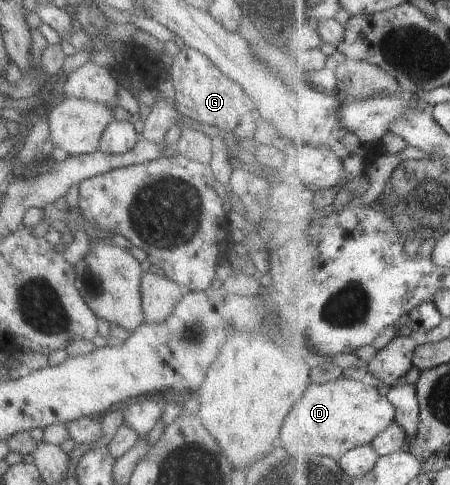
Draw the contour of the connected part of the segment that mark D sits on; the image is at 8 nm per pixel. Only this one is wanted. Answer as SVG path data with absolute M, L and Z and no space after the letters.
M343 377L319 385L313 383L307 388L303 400L295 398L288 413L284 416L276 444L283 447L290 457L295 457L295 454L299 454L301 457L303 457L303 454L305 456L307 454L325 455L336 463L342 455L350 452L353 448L372 445L374 439L379 437L383 430L387 430L387 426L390 426L391 422L396 421L396 418L397 410L394 404L387 398L386 392L378 387L365 386L362 382Z

